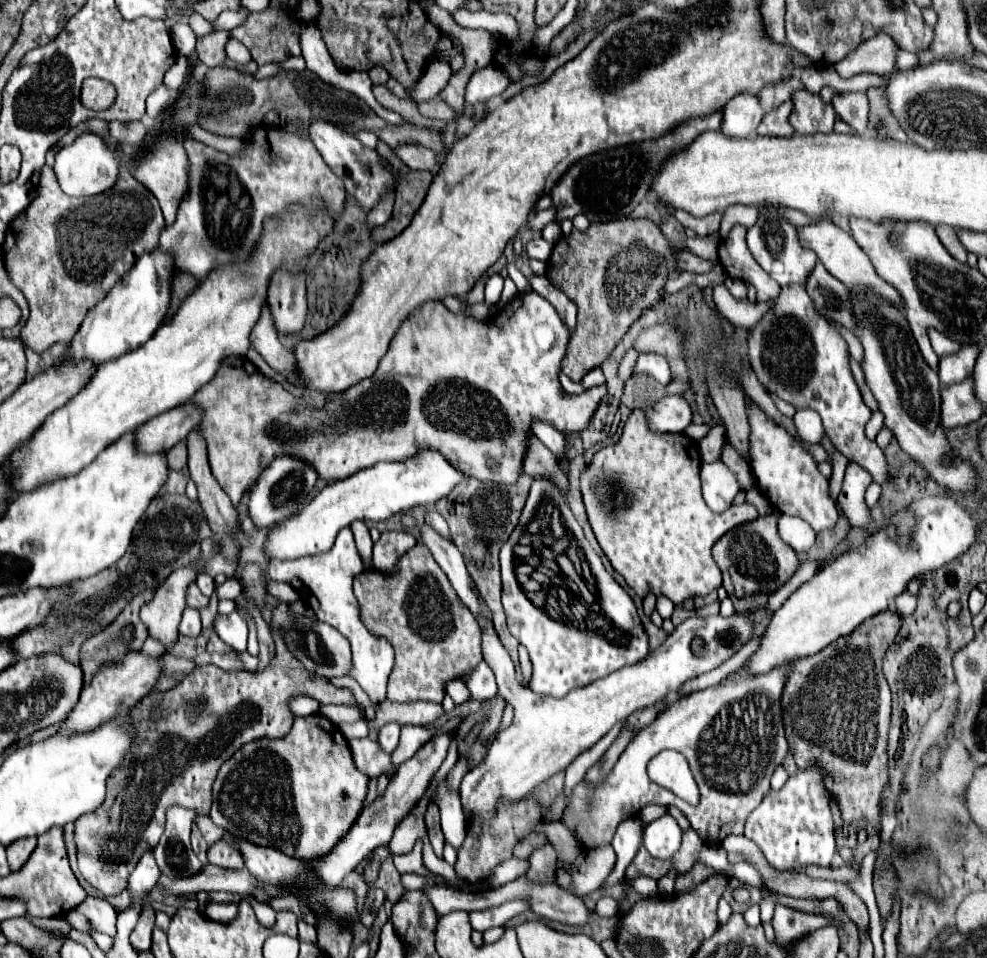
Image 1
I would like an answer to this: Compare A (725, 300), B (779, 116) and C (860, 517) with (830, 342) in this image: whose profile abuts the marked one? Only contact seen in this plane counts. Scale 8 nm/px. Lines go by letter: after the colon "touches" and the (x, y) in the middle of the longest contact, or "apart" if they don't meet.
A: touches (764, 315)
B: apart
C: touches (863, 467)

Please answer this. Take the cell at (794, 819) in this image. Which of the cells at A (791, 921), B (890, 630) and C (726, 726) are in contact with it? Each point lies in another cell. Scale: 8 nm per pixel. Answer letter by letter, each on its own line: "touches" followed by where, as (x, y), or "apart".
A: apart
B: touches (824, 779)
C: touches (753, 809)

